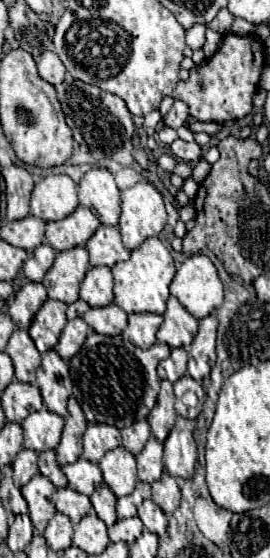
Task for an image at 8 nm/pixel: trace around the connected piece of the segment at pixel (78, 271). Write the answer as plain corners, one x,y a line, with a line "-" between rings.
73,247
61,251
55,257
53,267
47,271
43,285
51,299
63,301
67,305
79,299
79,285
89,269
89,257
83,247

